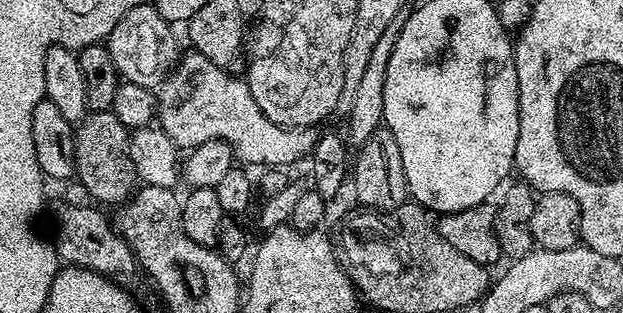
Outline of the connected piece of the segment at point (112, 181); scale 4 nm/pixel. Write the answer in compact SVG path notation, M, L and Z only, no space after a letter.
M109 110L107 112L89 111L84 119L75 125L74 131L76 133L75 179L82 186L86 186L89 197L97 205L119 206L123 204L129 196L133 195L138 184L135 168L128 153L129 129L124 128L122 122L118 122L115 114Z

